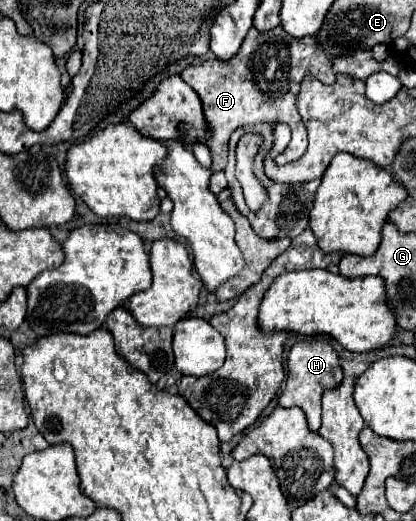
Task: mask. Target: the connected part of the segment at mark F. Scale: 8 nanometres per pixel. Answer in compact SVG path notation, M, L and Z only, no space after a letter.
M281 27L269 33L257 33L255 29L251 29L239 53L229 61L203 61L199 65L189 65L181 71L181 79L189 87L193 87L203 103L203 115L207 121L207 129L211 131L211 135L207 137L207 147L213 159L213 173L223 171L227 165L229 135L235 129L247 125L281 121L291 127L291 143L281 155L275 157L277 165L291 163L305 153L307 131L295 107L299 83L305 75L315 75L325 83L335 81L331 61L315 45L317 41L313 41L313 37L293 39Z

